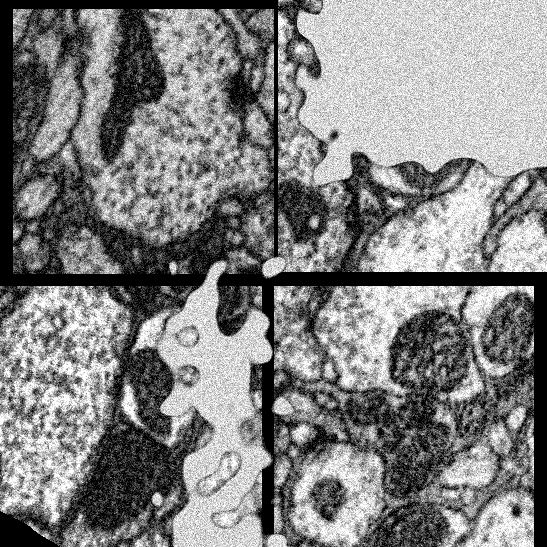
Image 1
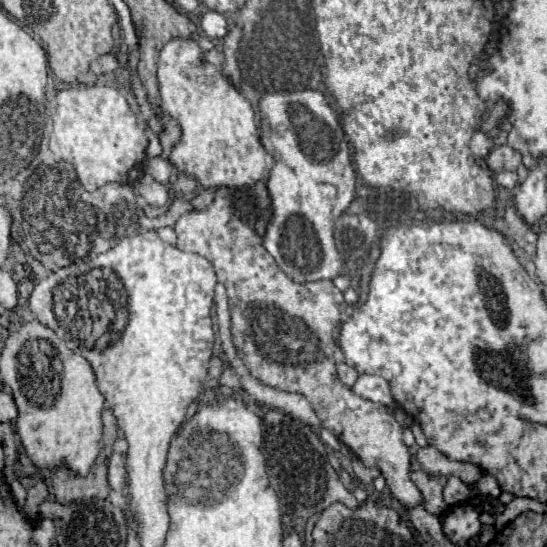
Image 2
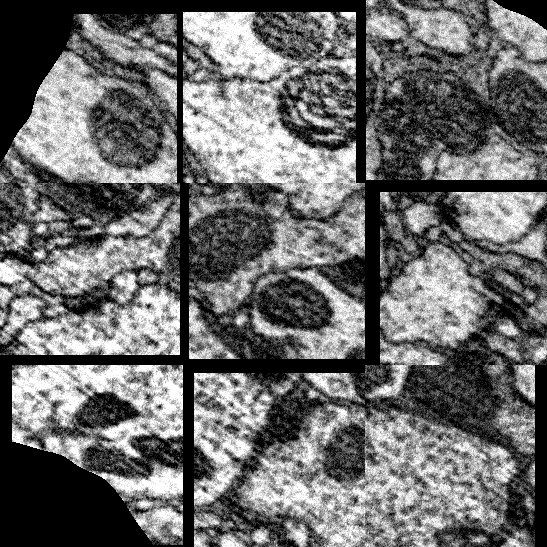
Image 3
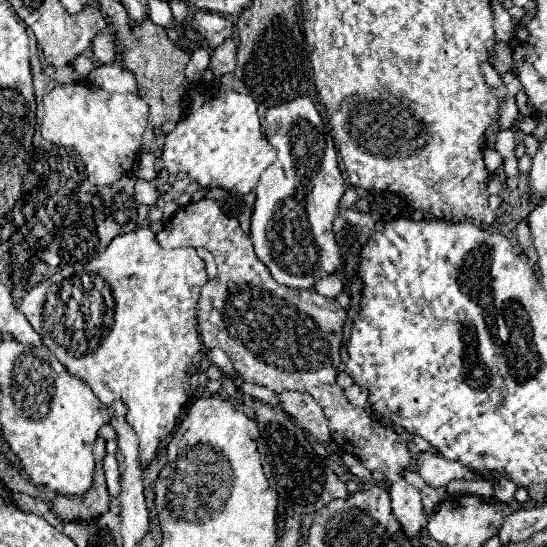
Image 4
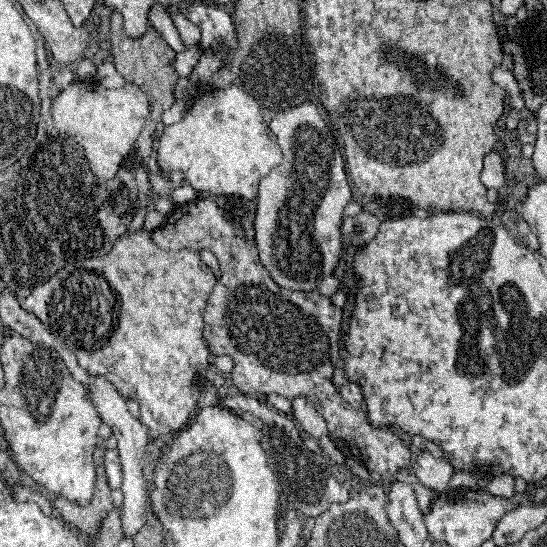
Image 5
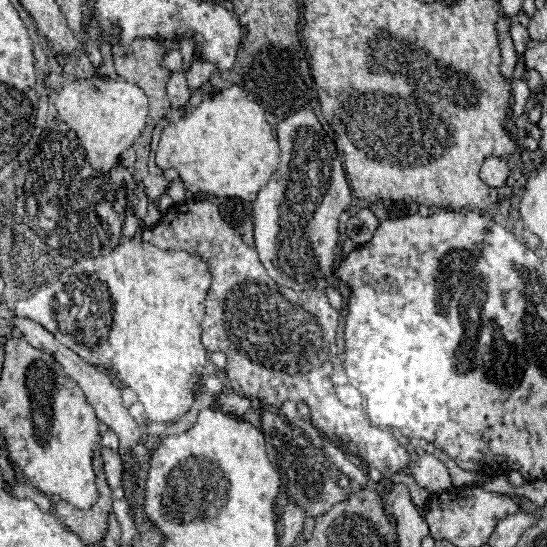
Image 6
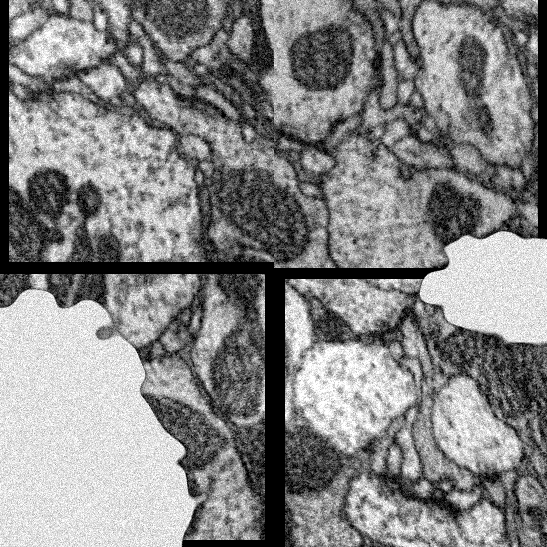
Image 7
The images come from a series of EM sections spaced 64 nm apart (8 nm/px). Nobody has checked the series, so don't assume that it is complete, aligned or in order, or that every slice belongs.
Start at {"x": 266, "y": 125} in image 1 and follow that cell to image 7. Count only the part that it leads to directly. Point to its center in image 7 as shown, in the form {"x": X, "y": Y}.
{"x": 191, "y": 145}

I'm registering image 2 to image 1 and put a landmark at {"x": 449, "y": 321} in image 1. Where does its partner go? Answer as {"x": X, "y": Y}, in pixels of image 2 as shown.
{"x": 96, "y": 345}

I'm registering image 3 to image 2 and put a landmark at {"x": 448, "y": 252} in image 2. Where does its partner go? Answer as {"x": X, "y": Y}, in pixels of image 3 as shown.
{"x": 219, "y": 445}

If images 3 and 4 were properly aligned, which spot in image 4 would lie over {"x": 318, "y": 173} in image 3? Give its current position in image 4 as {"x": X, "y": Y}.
{"x": 142, "y": 278}

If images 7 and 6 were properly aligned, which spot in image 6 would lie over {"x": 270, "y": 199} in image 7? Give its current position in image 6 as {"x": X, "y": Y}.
{"x": 271, "y": 341}

